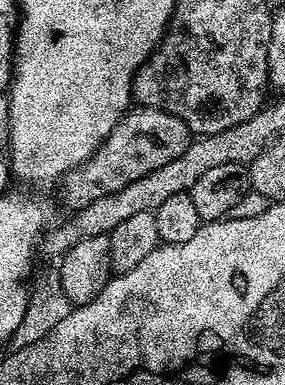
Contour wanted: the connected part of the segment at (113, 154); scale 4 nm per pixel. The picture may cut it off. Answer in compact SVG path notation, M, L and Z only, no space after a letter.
M134 105L118 120L113 131L86 162L80 162L74 170L63 175L60 179L61 198L71 206L69 208L91 204L101 196L126 187L131 180L139 180L139 176L147 176L155 172L155 168L163 168L167 160L175 160L179 152L186 150L190 141L191 128L178 114L156 106Z

